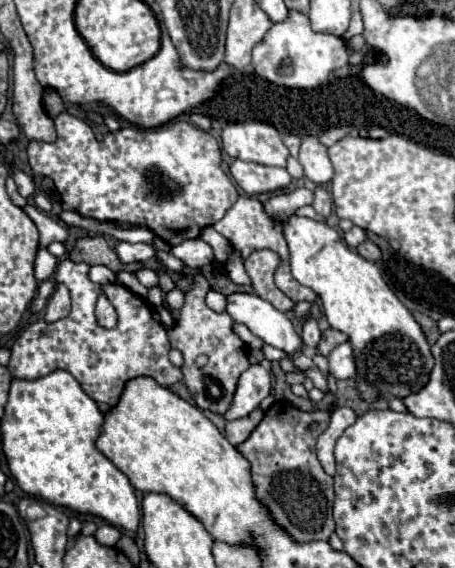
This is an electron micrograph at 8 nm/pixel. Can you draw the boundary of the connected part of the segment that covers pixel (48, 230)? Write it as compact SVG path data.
M25 206L23 208L27 212L27 216L35 222L37 230L39 230L39 236L41 236L41 248L47 248L51 242L65 242L67 240L67 228L61 226L59 222L51 220L47 214L43 214L37 206Z

